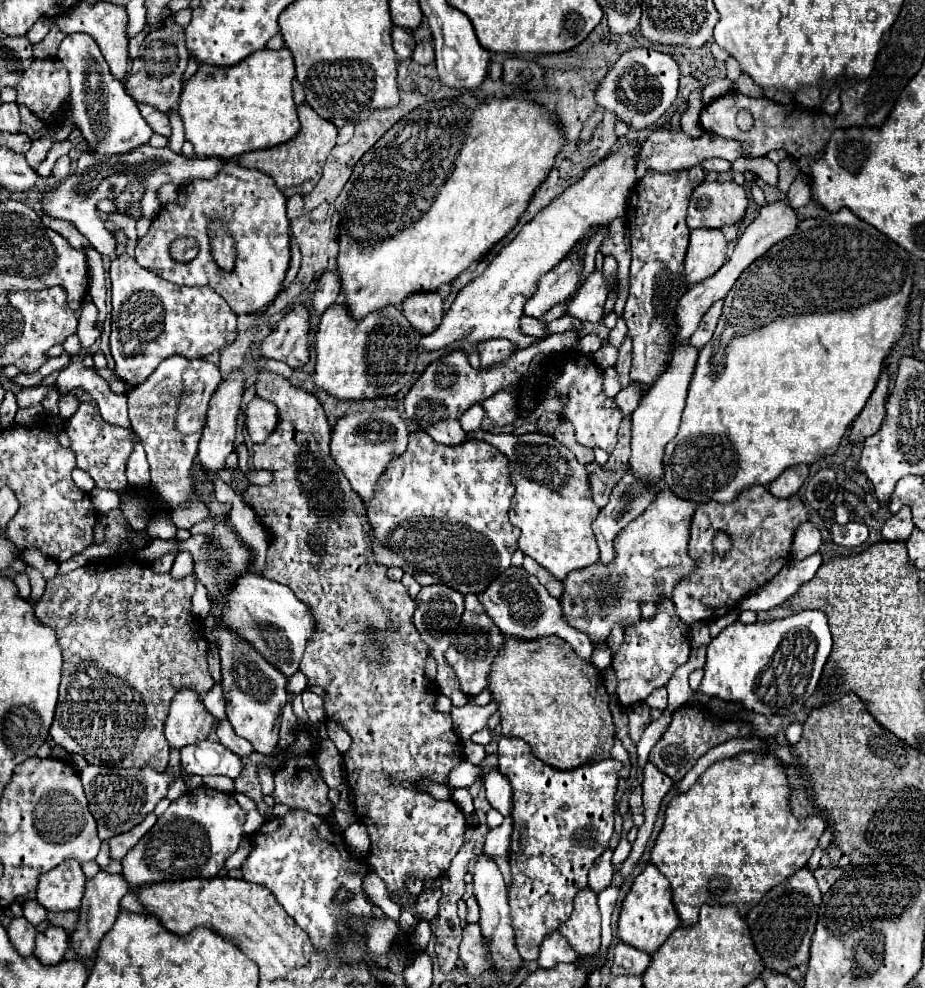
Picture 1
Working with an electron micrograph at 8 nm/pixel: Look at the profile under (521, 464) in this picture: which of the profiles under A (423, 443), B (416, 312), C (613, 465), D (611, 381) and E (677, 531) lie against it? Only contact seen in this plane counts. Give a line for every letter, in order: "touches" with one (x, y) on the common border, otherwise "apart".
A: touches (511, 480)
B: apart
C: touches (591, 493)
D: apart
E: touches (580, 568)

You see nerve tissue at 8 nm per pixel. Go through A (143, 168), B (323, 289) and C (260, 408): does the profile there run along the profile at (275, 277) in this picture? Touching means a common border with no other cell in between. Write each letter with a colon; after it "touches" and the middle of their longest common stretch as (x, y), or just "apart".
A: touches (204, 179)
B: apart
C: apart

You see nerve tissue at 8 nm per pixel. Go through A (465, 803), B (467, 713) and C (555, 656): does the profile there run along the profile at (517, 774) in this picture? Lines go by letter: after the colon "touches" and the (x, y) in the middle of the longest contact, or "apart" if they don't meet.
A: apart
B: apart
C: touches (546, 763)

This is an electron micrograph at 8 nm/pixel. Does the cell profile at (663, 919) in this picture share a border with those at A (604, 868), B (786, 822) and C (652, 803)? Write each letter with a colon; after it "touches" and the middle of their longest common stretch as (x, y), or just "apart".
A: apart
B: touches (670, 889)
C: apart

